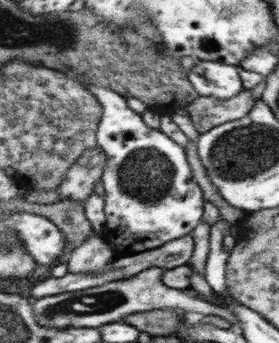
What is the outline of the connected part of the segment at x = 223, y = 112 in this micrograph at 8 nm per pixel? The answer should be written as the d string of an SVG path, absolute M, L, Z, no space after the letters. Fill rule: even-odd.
M251 89L241 90L231 99L219 99L197 96L191 102L191 107L186 107L190 114L195 129L201 135L229 121L245 117L259 100L251 96Z

